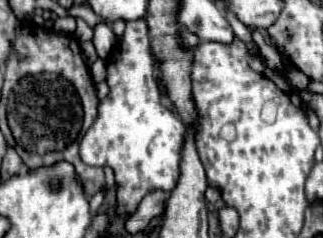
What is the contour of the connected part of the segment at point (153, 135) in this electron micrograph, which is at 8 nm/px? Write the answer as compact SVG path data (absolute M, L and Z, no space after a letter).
M141 18L139 22L129 22L125 28L123 38L119 40L113 56L107 60L107 84L109 94L99 102L97 108L97 120L93 126L85 132L79 152L81 160L89 166L109 166L115 174L115 198L117 198L117 214L129 216L137 210L141 200L155 190L171 192L175 188L175 182L179 178L179 156L181 146L185 138L185 126L181 118L173 112L173 108L167 108L163 104L155 72L153 72L153 58L149 52L149 36L147 36L147 24Z

